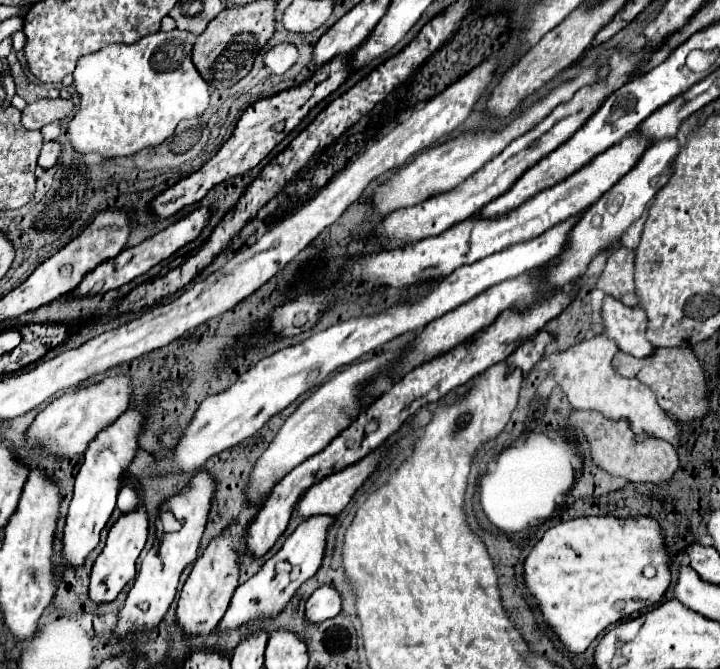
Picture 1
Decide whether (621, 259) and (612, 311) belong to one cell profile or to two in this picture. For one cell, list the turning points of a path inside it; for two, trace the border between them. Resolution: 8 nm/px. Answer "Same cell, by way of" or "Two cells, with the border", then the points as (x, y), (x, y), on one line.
Two cells, with the border (606, 296), (614, 297), (627, 307), (637, 308), (639, 306)

